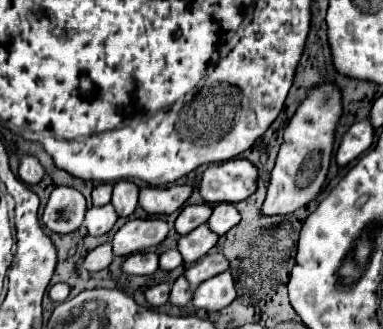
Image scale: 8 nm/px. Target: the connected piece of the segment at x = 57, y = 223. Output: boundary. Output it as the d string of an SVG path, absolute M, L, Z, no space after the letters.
M55 186L43 212L43 222L57 234L75 232L83 224L85 198L79 190L69 186Z

